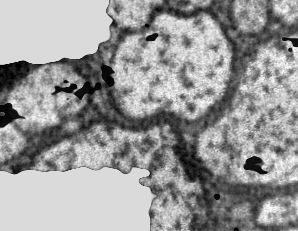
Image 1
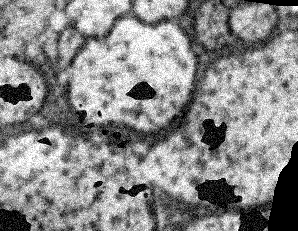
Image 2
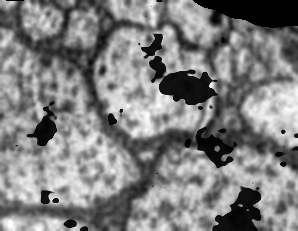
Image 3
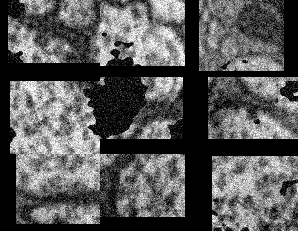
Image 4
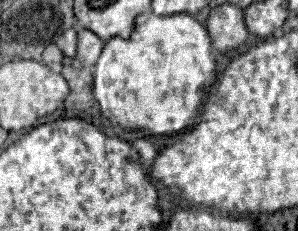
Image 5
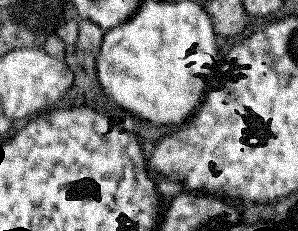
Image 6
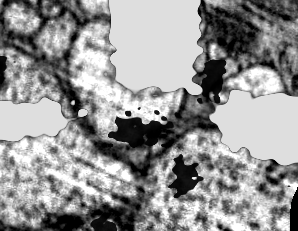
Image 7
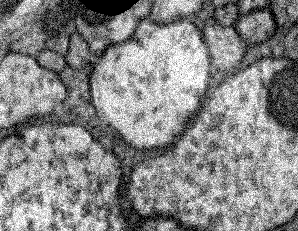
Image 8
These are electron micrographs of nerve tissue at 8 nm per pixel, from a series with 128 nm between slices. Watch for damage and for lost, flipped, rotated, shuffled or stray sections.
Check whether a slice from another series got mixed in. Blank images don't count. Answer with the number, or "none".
none

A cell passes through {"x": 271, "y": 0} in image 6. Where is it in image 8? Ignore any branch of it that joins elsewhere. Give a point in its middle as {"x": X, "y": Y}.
{"x": 259, "y": 26}

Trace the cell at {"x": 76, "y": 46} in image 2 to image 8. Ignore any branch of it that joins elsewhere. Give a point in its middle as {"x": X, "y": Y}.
{"x": 79, "y": 54}

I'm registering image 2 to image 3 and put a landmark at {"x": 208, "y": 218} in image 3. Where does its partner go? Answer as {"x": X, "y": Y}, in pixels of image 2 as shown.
{"x": 70, "y": 206}

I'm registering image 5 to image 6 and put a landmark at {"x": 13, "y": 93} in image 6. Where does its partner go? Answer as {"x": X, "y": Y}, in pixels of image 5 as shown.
{"x": 9, "y": 103}

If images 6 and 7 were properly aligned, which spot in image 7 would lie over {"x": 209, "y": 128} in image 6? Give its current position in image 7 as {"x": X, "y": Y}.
{"x": 73, "y": 146}

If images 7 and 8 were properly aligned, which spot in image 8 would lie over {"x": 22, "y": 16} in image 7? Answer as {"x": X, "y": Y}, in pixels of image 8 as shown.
{"x": 257, "y": 21}

